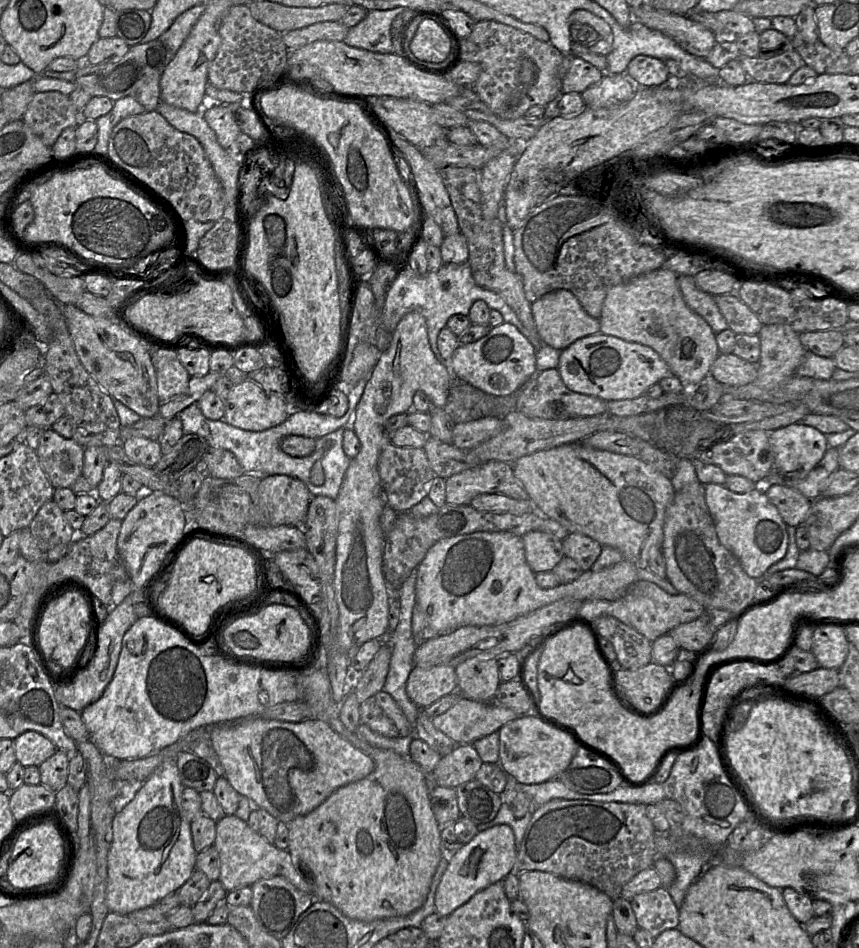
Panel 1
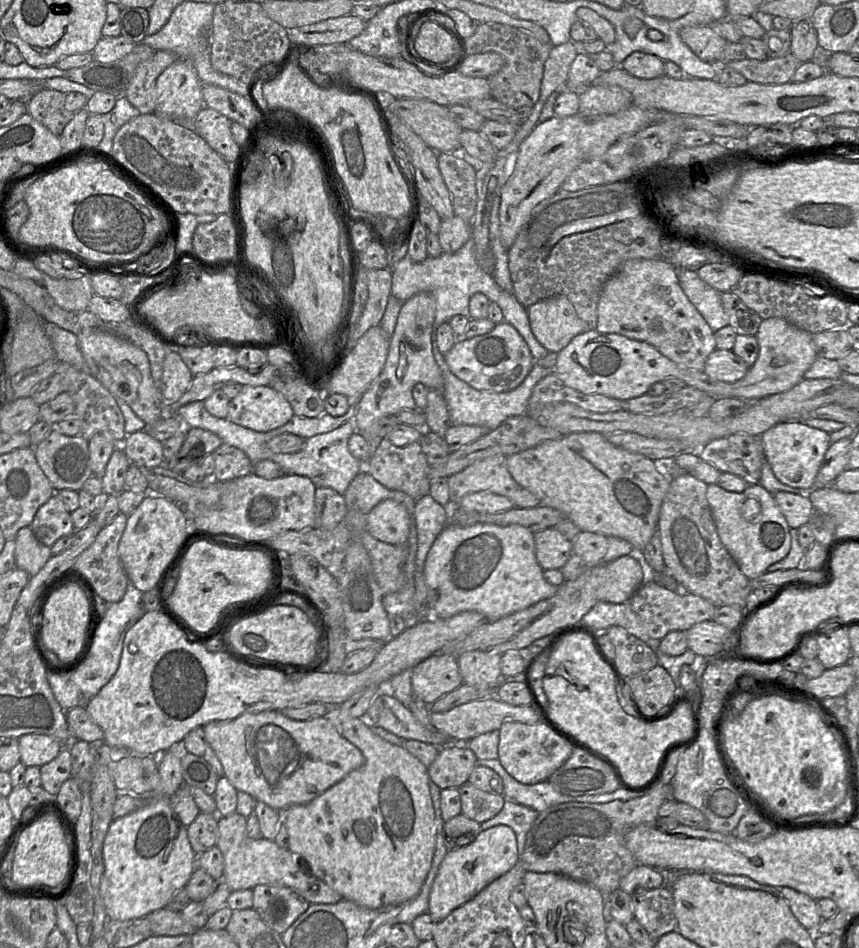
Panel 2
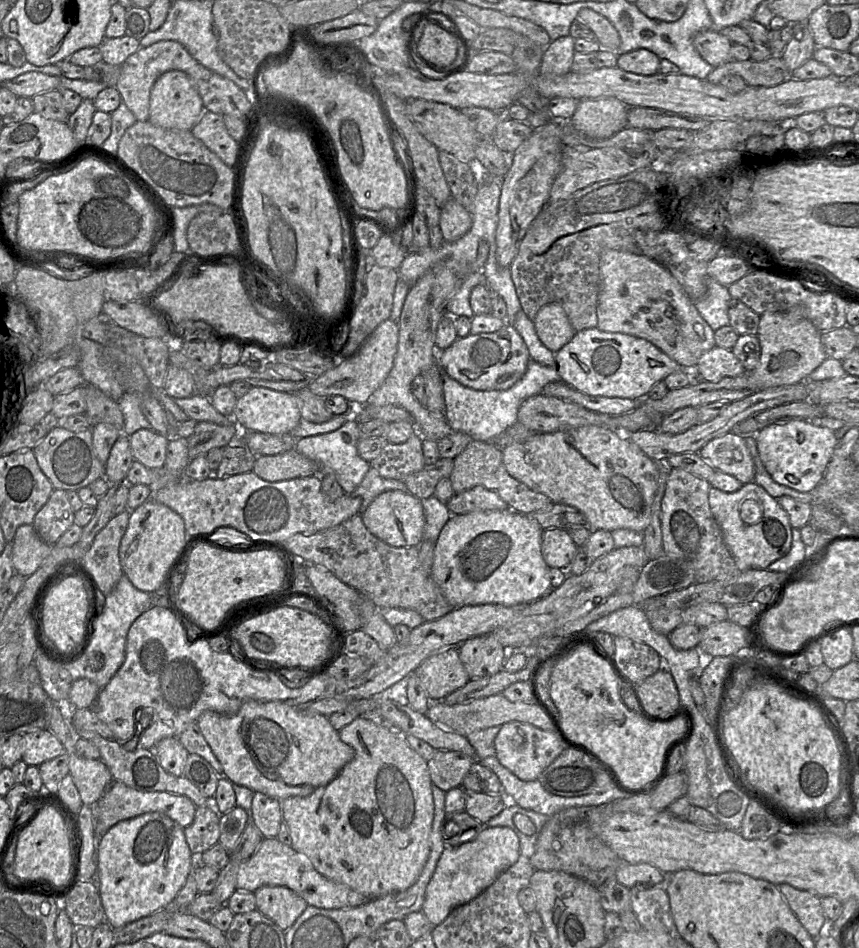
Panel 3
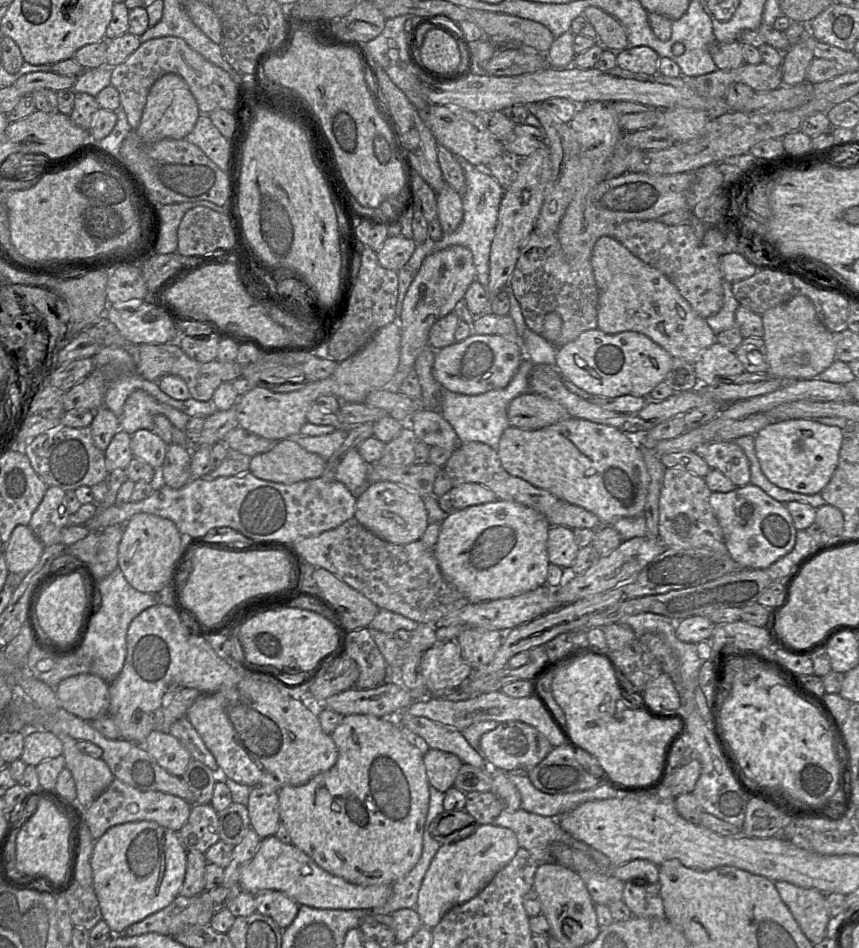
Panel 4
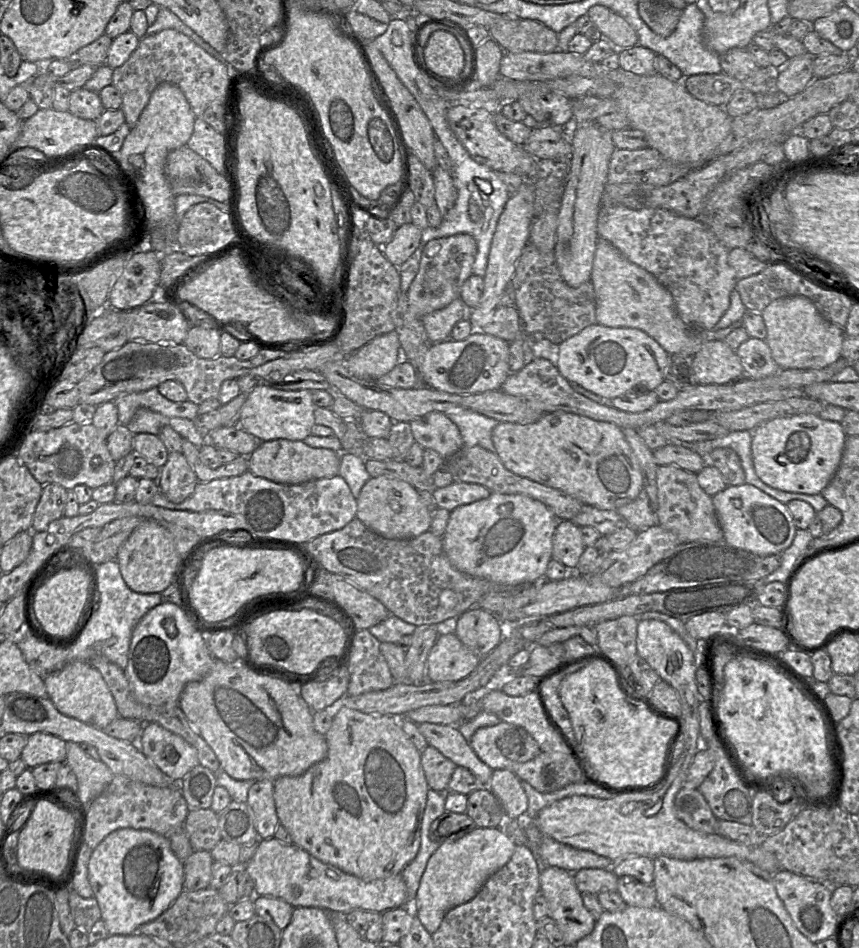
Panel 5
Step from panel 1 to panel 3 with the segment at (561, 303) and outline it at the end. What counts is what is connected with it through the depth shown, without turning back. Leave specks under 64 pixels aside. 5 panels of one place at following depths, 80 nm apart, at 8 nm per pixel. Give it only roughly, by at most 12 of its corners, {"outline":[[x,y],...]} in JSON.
{"outline":[[544,305],[533,323],[555,354],[576,334],[563,306]]}

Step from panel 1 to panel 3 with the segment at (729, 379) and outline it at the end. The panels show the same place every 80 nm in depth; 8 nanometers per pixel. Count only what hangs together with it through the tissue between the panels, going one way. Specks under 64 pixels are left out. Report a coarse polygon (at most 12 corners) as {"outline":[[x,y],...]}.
{"outline":[[731,349],[705,352],[693,371],[718,382],[746,373]]}

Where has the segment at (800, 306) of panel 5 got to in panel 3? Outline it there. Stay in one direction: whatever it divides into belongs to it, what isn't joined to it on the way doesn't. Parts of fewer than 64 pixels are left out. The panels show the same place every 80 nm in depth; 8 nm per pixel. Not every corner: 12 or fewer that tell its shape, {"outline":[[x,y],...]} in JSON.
{"outline":[[799,306],[762,314],[748,390],[809,381],[827,358]]}

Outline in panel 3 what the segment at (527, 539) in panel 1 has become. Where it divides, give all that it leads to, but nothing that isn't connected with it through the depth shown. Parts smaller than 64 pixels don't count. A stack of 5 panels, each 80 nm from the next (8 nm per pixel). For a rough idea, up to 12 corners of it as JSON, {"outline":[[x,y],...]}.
{"outline":[[565,529],[543,531],[549,568],[567,570],[578,548]]}

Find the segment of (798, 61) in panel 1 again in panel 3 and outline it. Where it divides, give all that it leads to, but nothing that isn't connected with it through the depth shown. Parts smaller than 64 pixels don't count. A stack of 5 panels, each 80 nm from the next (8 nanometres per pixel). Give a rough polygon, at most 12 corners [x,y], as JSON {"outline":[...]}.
{"outline":[[784,60],[729,61],[707,81],[728,75],[748,86],[772,87],[791,78]]}

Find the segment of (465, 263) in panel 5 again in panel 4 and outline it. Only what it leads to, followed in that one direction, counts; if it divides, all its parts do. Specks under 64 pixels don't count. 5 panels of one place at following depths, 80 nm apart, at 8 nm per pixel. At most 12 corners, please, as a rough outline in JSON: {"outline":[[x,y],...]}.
{"outline":[[472,252],[428,255],[405,295],[399,385],[477,280]]}

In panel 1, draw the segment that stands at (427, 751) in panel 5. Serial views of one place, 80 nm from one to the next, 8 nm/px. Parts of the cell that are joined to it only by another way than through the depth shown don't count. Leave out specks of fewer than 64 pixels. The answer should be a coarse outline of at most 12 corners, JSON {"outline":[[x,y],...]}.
{"outline":[[472,744],[441,757],[430,776],[456,788],[475,779],[482,763]]}

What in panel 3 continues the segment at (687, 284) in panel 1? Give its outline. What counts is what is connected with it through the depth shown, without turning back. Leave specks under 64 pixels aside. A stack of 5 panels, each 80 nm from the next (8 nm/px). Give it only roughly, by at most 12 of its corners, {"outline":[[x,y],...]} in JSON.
{"outline":[[708,278],[692,300],[713,331],[729,325],[728,286]]}

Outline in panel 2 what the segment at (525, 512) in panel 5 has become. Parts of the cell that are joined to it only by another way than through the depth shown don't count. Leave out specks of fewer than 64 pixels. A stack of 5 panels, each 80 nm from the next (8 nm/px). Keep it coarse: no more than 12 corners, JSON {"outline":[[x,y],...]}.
{"outline":[[447,525],[427,554],[430,615],[497,621],[552,597],[534,533]]}

